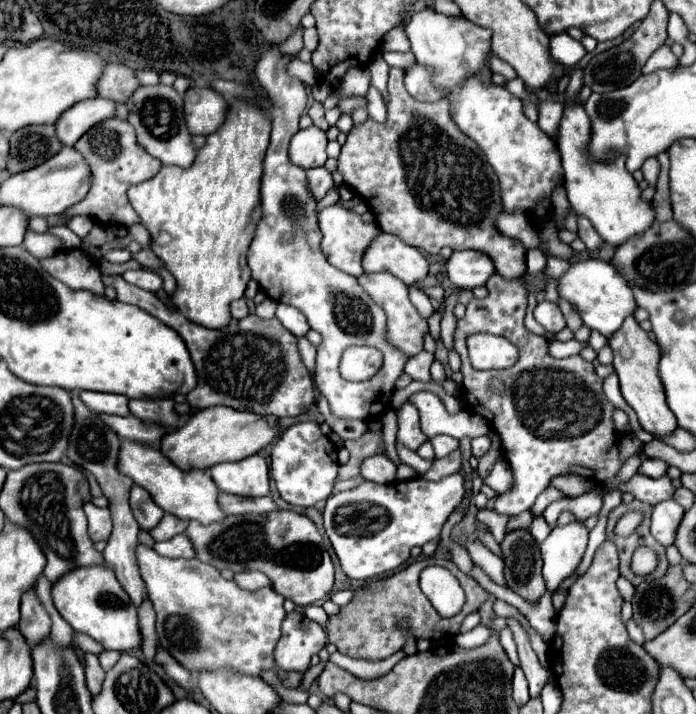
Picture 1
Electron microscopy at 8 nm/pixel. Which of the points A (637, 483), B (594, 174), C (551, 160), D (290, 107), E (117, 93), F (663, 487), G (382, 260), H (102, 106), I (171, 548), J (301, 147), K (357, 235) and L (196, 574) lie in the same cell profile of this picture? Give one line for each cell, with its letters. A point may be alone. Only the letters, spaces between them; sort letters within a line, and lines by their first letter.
A F
B
C
D
E
G
H
I
J
K
L

